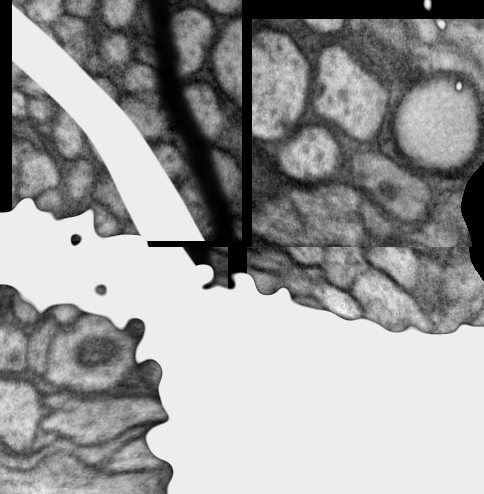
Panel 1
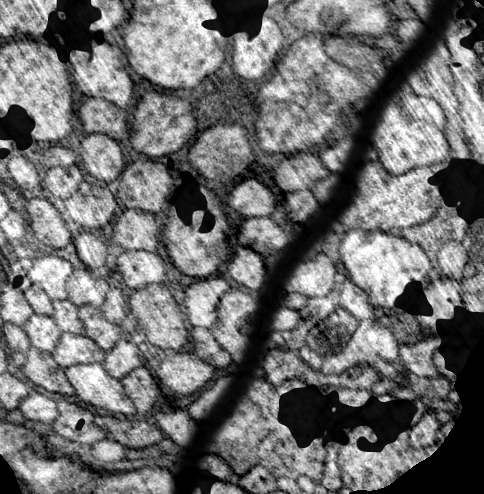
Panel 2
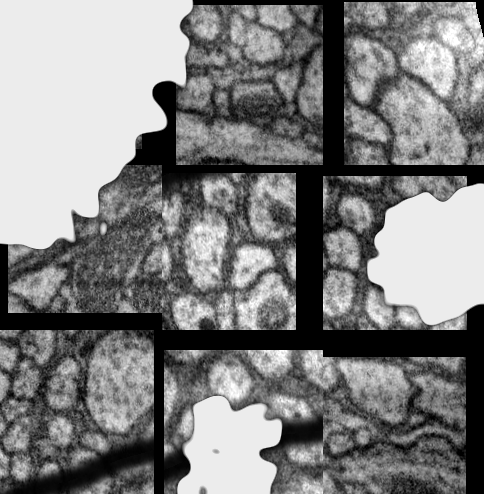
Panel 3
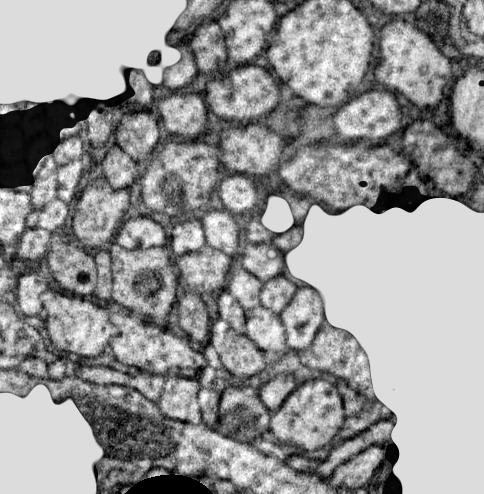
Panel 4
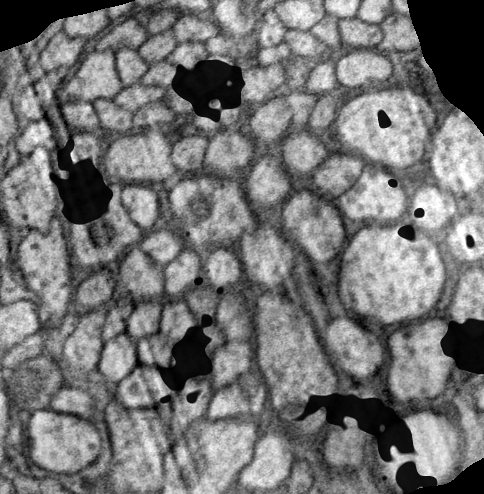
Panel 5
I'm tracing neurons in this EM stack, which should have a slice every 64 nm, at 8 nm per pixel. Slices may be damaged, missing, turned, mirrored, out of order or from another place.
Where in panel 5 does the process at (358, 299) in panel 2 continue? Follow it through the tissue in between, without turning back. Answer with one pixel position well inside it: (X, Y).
(78, 403)

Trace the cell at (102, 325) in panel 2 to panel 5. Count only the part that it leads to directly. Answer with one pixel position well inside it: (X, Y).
(137, 95)

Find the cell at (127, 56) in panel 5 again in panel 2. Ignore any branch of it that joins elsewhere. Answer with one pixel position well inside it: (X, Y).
(75, 350)

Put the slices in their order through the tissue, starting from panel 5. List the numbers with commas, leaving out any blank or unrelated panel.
5, 4, 3, 1, 2

